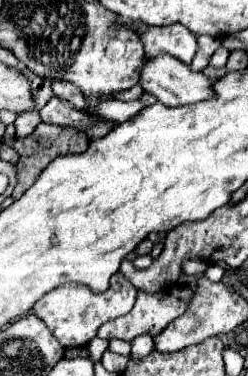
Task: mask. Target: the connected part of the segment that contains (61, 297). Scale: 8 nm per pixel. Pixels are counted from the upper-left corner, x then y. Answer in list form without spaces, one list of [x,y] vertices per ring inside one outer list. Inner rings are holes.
[[[118,272],[112,276],[112,284],[106,292],[94,294],[82,284],[64,284],[42,296],[34,304],[32,312],[50,328],[50,332],[58,338],[58,342],[64,348],[84,348],[92,338],[96,338],[96,332],[102,324],[130,312],[134,302],[136,302],[136,288],[130,286],[130,282]]]

